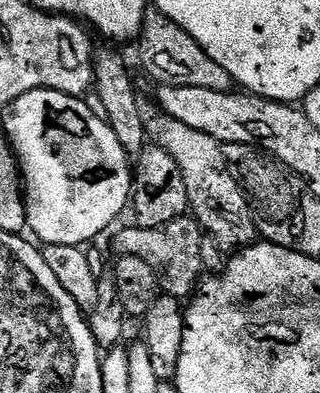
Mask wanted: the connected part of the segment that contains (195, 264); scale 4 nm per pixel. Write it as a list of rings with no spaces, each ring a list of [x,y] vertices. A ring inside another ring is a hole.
[[[193,217],[174,219],[167,227],[126,227],[114,239],[114,247],[119,256],[140,257],[160,276],[160,287],[174,299],[186,301],[195,294],[204,275],[200,257],[201,241],[204,232]]]

